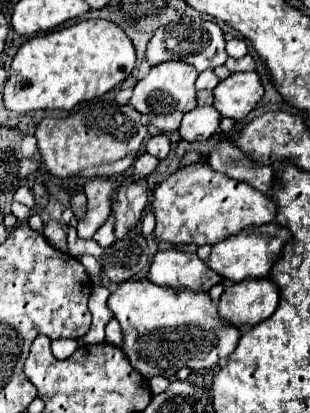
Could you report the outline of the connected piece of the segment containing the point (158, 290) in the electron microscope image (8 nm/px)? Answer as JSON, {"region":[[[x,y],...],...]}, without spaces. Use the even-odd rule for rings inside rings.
{"region":[[[126,281],[108,297],[108,307],[122,327],[122,351],[144,379],[156,375],[170,379],[182,367],[192,371],[212,369],[234,351],[240,339],[236,327],[224,327],[224,323],[220,323],[220,315],[216,315],[216,305],[208,293],[174,293],[150,281]],[[168,329],[170,333],[166,333]]]}

